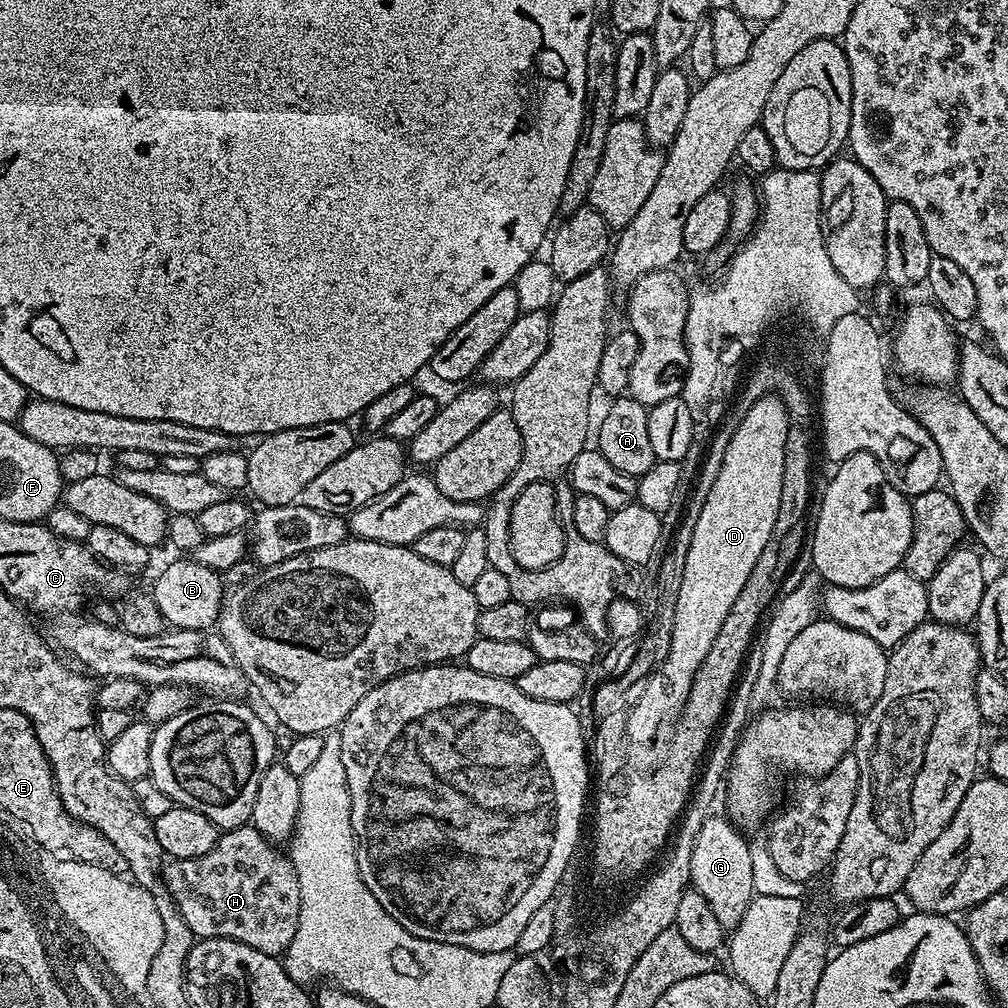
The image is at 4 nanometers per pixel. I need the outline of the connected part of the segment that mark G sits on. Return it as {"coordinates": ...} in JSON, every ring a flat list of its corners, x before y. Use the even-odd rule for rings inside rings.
{"coordinates":[[709,816,694,842,694,854,690,854,690,884,706,902,710,902,710,910,714,910,725,930,734,930,742,922,746,906,750,906,754,895,751,850,749,841,740,837,743,835,736,825,720,816]]}

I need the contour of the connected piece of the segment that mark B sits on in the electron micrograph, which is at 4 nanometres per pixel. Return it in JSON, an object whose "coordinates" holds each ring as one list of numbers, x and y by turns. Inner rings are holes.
{"coordinates":[[180,558,160,572,156,585,150,589,152,601,158,606,165,625,176,630,195,628,208,630,219,621,226,603,226,585,221,573,202,566,195,558]]}

